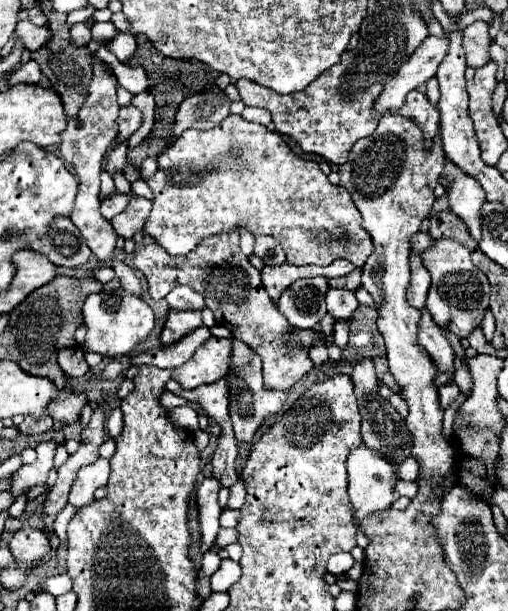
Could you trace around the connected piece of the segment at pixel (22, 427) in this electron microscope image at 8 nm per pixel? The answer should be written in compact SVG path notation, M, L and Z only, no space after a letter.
M25 416L25 420L17 426L17 430L21 434L43 434L47 430L51 430L53 420L35 420L31 416Z

